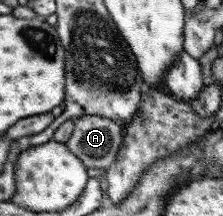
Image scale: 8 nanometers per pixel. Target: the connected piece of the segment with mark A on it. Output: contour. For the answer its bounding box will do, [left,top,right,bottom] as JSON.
[65,115,123,168]

